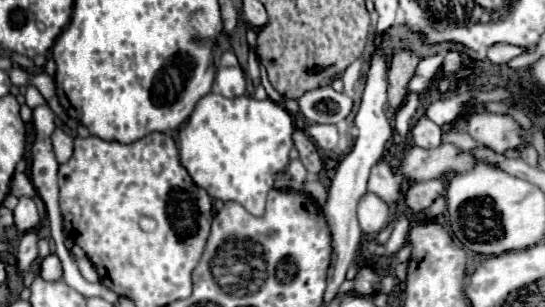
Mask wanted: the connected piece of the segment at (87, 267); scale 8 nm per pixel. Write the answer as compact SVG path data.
M80 258L80 260L78 260L78 268L80 268L82 276L84 276L88 282L98 282L96 268L94 268L94 264L92 264L88 258Z

